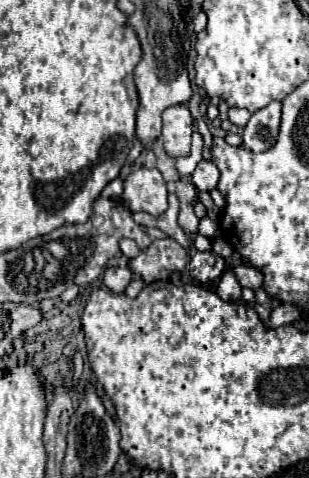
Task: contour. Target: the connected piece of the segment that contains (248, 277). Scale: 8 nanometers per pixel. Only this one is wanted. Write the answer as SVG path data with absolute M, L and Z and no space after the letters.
M237 264L237 266L233 266L231 270L233 270L237 282L239 282L243 288L251 288L251 290L261 288L263 278L261 278L261 272L259 272L257 268L247 266L247 264Z

